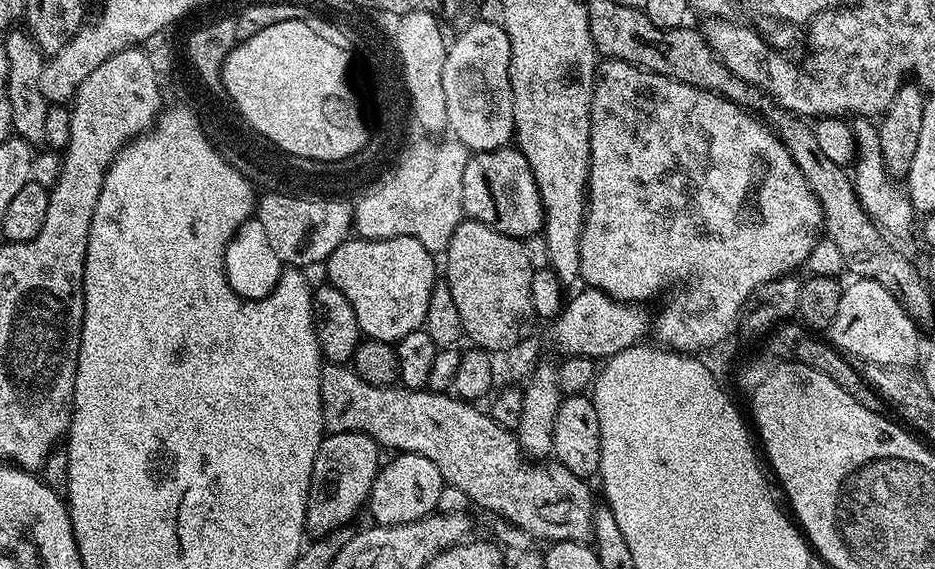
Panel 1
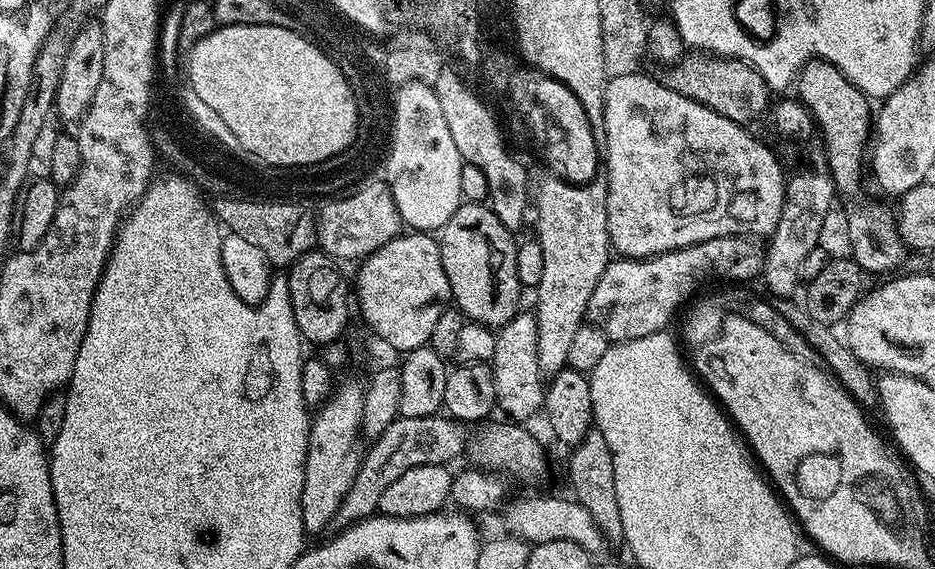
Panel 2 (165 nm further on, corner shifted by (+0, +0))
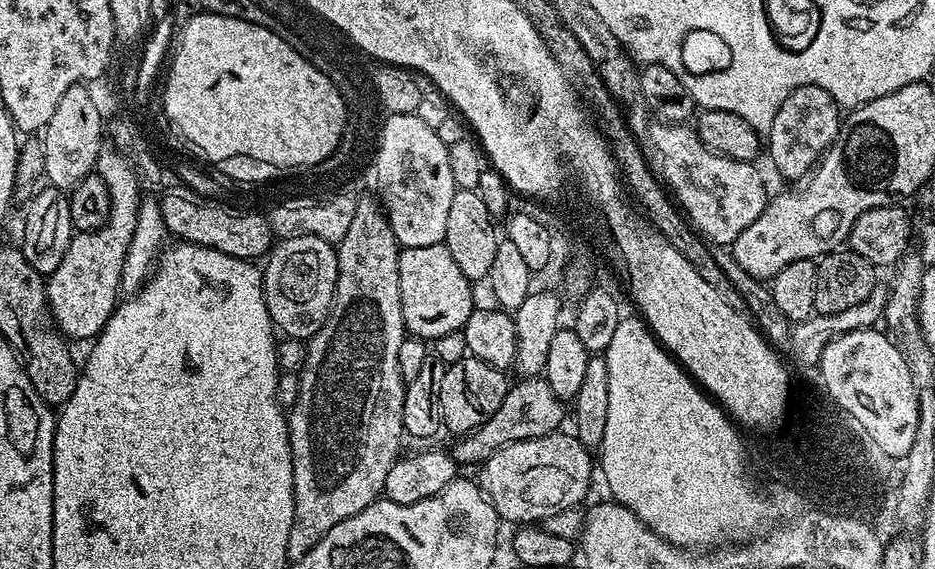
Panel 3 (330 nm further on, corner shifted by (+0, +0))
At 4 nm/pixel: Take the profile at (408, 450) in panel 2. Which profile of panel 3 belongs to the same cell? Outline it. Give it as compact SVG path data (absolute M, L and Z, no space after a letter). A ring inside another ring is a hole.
M520 378L509 387L506 398L502 398L502 406L494 412L486 423L473 432L465 432L459 437L456 445L450 448L457 465L473 464L479 466L486 463L491 456L498 454L506 446L514 442L522 442L530 438L549 436L561 427L565 416L566 404L554 390L550 390L548 381L543 378Z

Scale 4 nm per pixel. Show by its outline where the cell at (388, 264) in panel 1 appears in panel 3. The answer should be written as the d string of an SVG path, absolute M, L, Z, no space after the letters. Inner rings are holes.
M445 244L405 248L400 253L398 278L402 290L402 318L404 330L409 337L434 342L451 332L463 329L474 307L472 301L473 281L462 274L454 254Z

